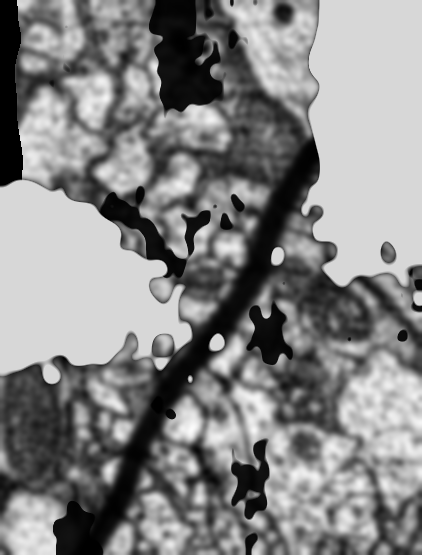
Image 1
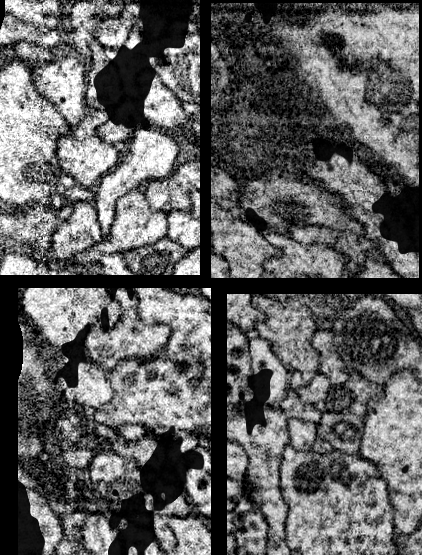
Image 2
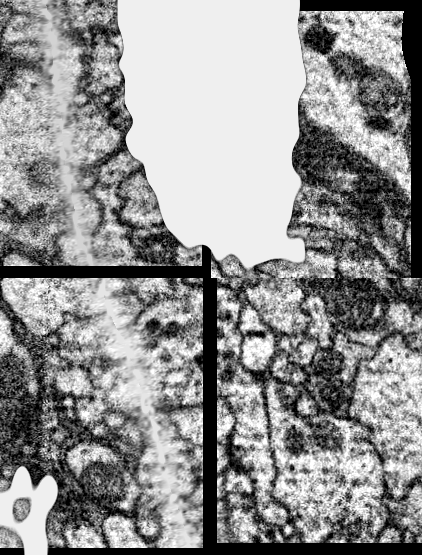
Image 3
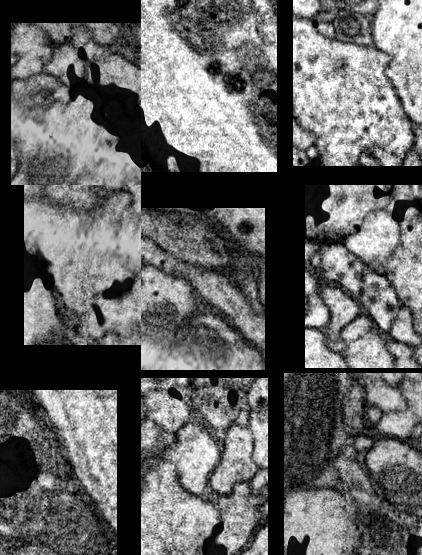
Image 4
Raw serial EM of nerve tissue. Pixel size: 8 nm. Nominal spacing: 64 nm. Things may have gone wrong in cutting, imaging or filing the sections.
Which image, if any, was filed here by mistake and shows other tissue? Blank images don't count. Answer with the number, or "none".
none

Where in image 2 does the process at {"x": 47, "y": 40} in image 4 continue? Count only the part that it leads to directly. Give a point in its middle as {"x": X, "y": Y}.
{"x": 136, "y": 225}

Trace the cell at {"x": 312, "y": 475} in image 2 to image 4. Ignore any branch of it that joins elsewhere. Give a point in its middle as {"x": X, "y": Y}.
{"x": 338, "y": 90}

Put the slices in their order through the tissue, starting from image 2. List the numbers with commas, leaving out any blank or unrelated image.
2, 3, 1, 4

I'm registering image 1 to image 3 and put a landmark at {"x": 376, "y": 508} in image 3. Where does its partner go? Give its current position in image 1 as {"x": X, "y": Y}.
{"x": 367, "y": 525}

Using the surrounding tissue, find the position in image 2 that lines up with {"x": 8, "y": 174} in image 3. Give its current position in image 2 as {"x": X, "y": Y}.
{"x": 4, "y": 175}

